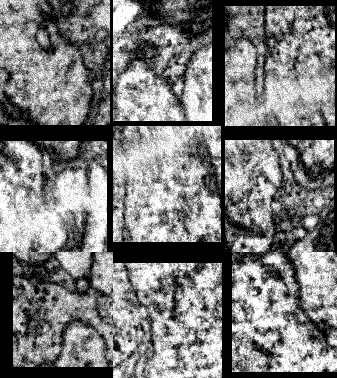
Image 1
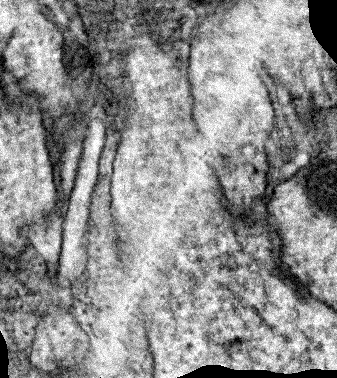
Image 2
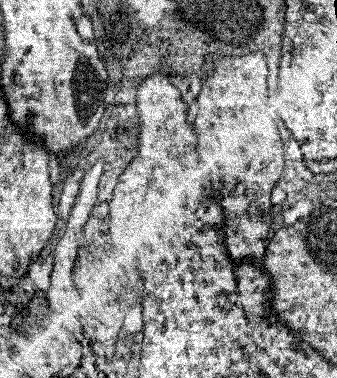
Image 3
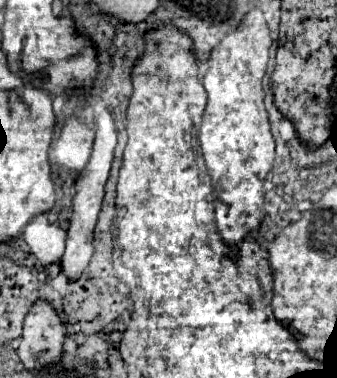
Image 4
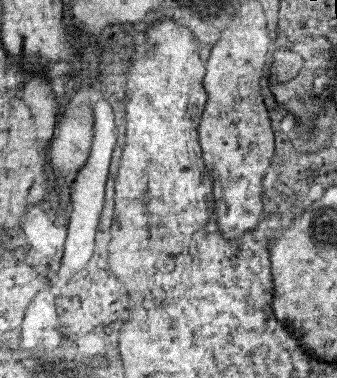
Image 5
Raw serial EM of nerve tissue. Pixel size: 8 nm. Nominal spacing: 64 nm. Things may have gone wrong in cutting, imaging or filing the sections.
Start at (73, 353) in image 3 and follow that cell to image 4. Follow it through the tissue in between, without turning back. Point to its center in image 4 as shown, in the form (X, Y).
(42, 342)

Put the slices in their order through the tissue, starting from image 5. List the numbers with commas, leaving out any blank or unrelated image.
5, 4, 1, 2, 3

